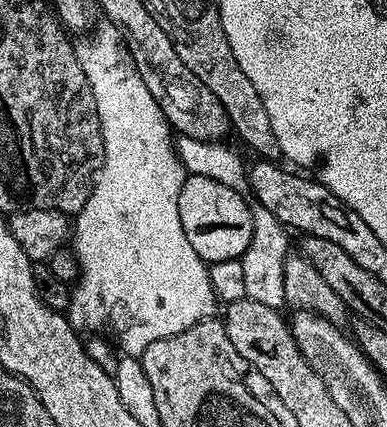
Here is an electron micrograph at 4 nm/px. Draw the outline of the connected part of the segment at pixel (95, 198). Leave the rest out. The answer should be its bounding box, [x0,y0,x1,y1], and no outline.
[68,23,248,355]

